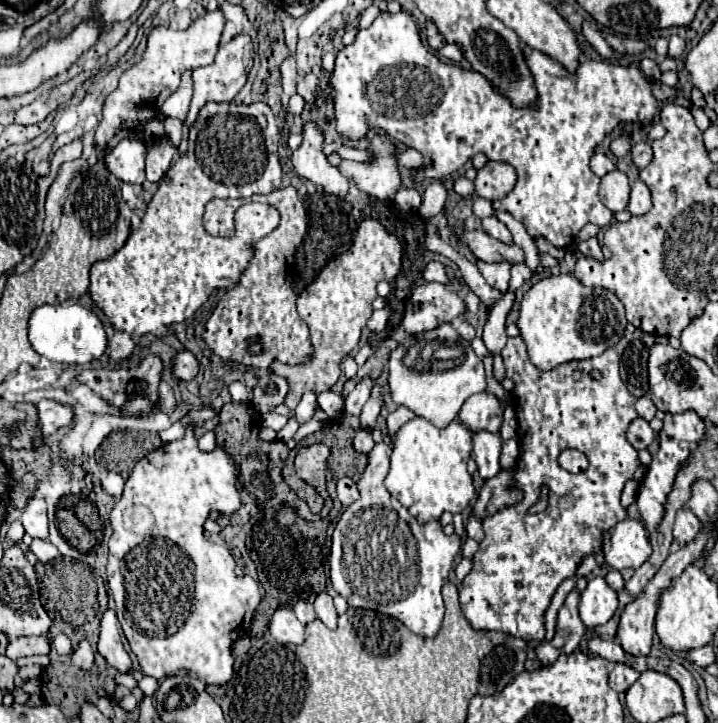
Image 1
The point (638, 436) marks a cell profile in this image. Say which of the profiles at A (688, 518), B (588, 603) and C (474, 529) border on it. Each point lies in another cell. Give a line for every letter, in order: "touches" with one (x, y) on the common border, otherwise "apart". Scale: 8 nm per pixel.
A: apart
B: apart
C: apart

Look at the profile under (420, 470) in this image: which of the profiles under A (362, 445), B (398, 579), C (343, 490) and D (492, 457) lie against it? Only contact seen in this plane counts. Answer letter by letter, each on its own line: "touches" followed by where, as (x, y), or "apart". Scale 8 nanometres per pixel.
A: apart
B: touches (398, 499)
C: apart
D: touches (472, 444)

